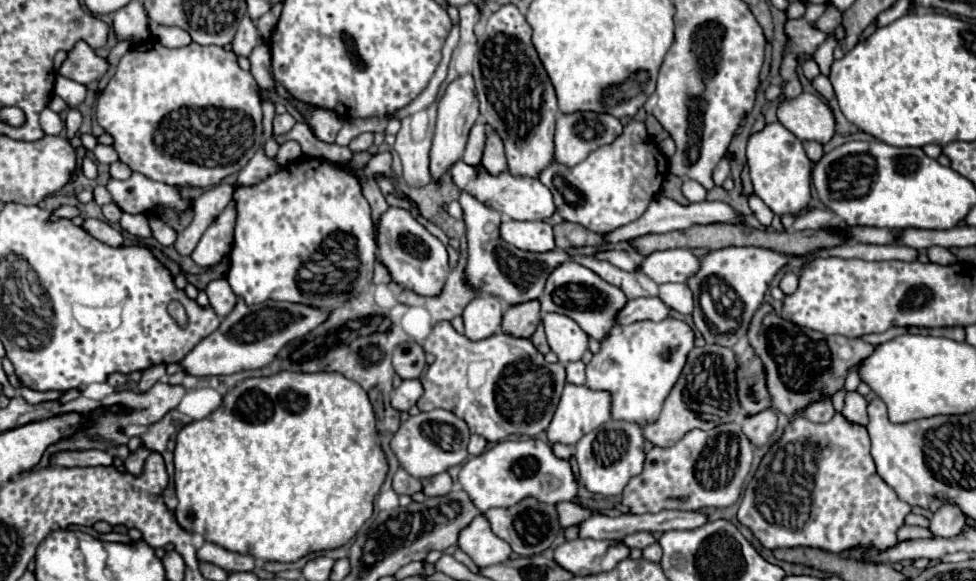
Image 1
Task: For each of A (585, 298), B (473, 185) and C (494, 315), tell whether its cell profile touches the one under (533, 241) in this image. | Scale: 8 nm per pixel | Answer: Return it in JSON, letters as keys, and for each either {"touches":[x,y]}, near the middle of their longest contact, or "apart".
{"A":"apart","B":{"touches":[524,220]},"C":"apart"}

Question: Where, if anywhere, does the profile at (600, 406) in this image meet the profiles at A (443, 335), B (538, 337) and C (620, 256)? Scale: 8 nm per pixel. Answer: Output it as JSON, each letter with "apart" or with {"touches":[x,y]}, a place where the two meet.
{"A":{"touches":[556,407]},"B":"apart","C":"apart"}

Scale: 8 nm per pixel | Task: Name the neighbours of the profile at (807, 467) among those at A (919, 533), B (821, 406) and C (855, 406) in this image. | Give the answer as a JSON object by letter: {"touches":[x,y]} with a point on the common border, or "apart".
{"A":{"touches":[897,532]},"B":{"touches":[816,421]},"C":{"touches":[852,421]}}

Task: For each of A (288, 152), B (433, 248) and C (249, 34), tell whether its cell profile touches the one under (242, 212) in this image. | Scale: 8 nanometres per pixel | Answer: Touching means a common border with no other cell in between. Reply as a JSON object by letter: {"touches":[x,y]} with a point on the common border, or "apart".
{"A":{"touches":[292,161]},"B":{"touches":[376,247]},"C":"apart"}

